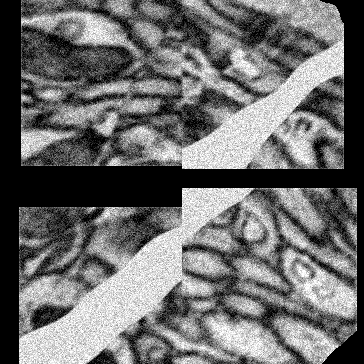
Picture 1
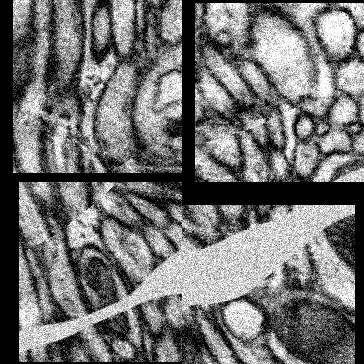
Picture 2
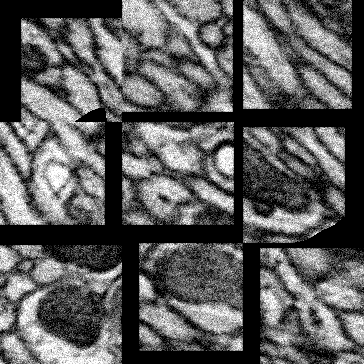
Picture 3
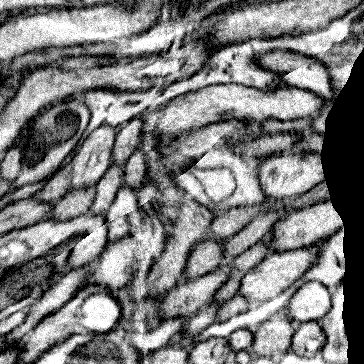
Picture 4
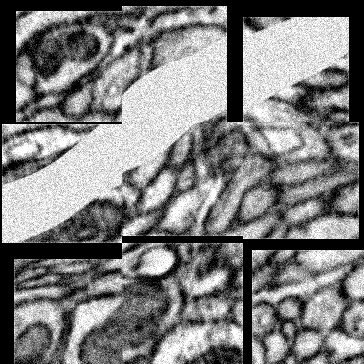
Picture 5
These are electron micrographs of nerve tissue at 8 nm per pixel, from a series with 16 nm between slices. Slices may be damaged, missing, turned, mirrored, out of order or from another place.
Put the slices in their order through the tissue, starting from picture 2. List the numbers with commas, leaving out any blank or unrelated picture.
2, 4, 5, 3, 1

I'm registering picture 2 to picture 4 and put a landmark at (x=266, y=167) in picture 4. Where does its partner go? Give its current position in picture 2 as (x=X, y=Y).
(x=165, y=38)

